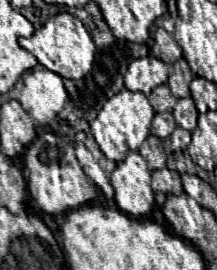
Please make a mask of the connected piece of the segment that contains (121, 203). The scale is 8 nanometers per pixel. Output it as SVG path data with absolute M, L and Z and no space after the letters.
M127 152L127 158L111 172L117 206L129 216L141 218L153 208L151 170L139 152Z

